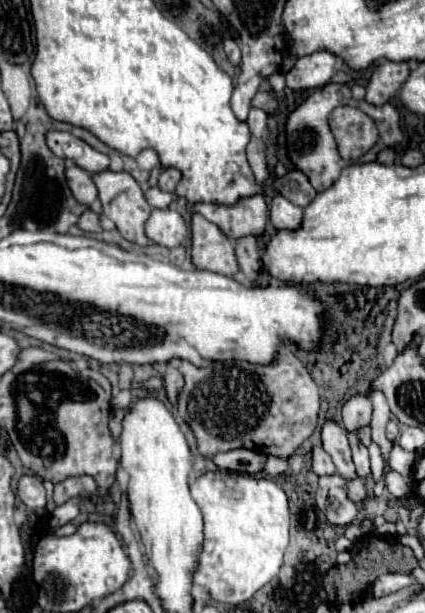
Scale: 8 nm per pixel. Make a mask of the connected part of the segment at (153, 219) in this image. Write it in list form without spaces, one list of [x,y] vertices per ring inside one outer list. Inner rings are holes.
[[[154,208],[150,218],[146,220],[146,236],[158,246],[176,248],[182,244],[186,232],[188,232],[188,226],[184,218],[178,212],[168,208],[166,210]]]

